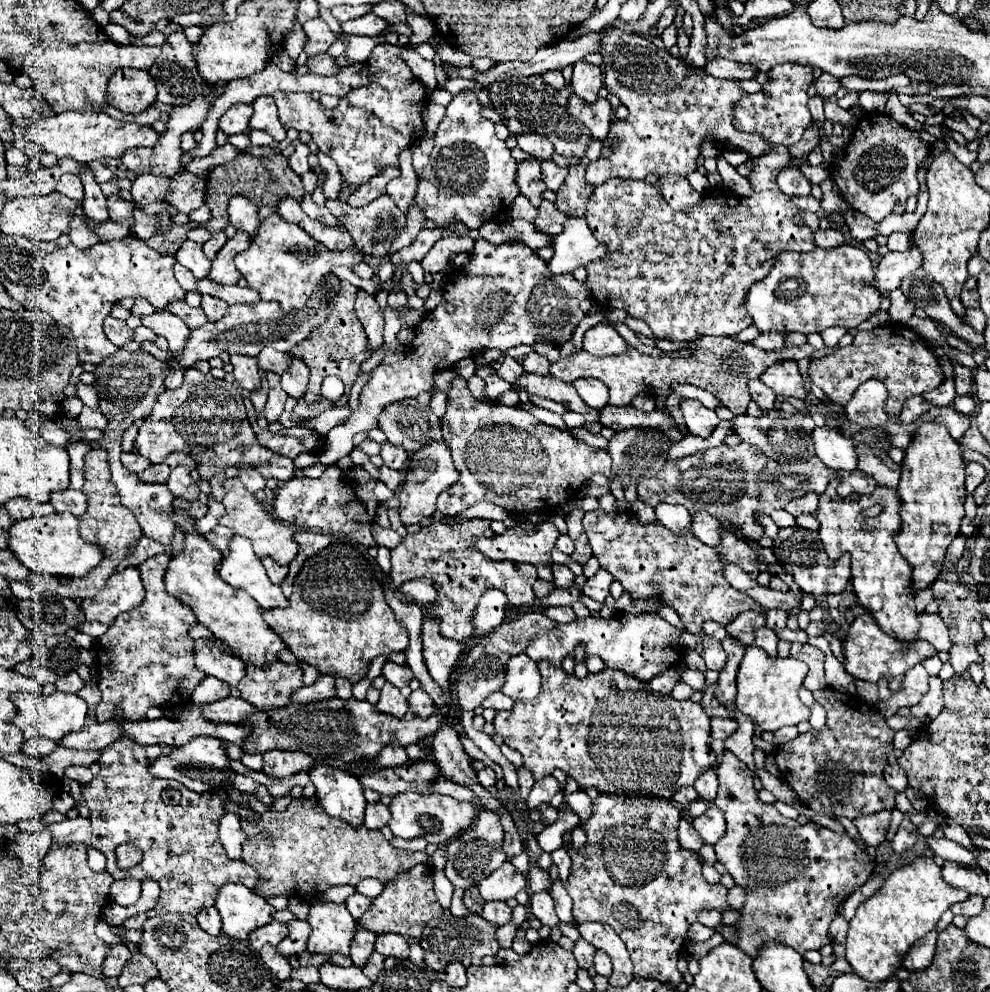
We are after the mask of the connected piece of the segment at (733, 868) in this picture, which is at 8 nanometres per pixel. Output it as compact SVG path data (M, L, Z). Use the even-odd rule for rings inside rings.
M724 751L724 761L716 769L716 773L718 795L714 799L714 805L724 813L728 825L726 835L714 845L716 857L732 875L736 885L746 891L746 903L740 909L742 917L734 923L738 947L750 957L756 957L758 949L764 943L780 941L804 955L808 949L820 949L822 945L830 943L828 927L838 915L838 907L854 889L858 889L872 877L876 861L872 861L866 851L860 849L848 835L838 835L816 823L800 825L794 819L782 817L774 809L774 805L762 803L758 791L754 789L750 769L730 751Z

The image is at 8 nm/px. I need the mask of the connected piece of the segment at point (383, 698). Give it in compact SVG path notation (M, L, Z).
M386 683L382 687L382 691L380 691L380 701L376 703L376 709L380 713L386 713L386 715L402 719L408 713L408 701L400 693L398 687L394 687L392 683Z

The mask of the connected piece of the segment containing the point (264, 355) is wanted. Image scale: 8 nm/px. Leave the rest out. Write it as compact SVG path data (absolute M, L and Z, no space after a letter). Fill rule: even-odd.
M260 351L258 363L260 363L260 369L282 375L290 367L292 359L290 359L290 353L282 353L282 351Z

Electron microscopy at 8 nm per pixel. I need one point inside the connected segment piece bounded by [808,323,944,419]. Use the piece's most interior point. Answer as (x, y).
(894, 354)

